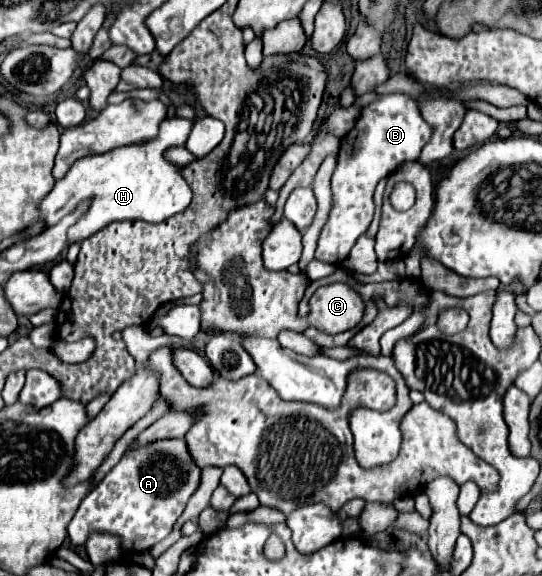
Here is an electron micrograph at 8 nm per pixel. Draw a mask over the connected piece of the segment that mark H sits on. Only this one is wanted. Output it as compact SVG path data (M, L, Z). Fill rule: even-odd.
M167 118L159 136L153 142L139 146L123 146L113 152L79 158L65 178L61 178L47 198L39 204L39 220L45 222L45 230L55 226L63 216L71 214L77 204L89 200L89 208L83 216L67 230L67 242L83 242L101 228L119 220L145 220L145 222L163 222L173 214L185 210L191 202L191 190L179 174L179 166L169 164L163 152L171 146L183 146L191 132L193 122L187 118Z

